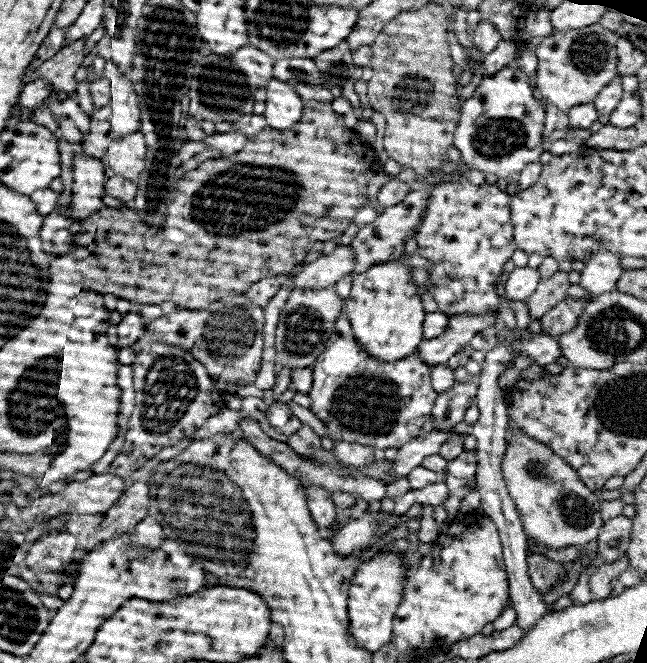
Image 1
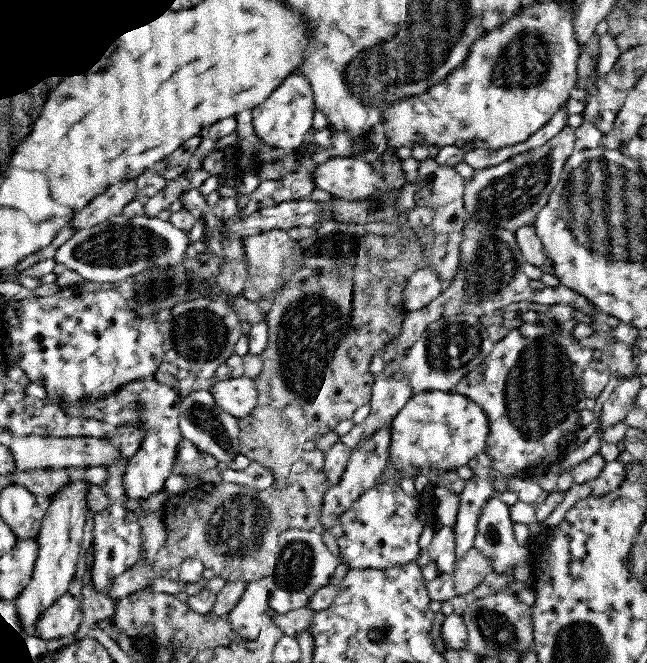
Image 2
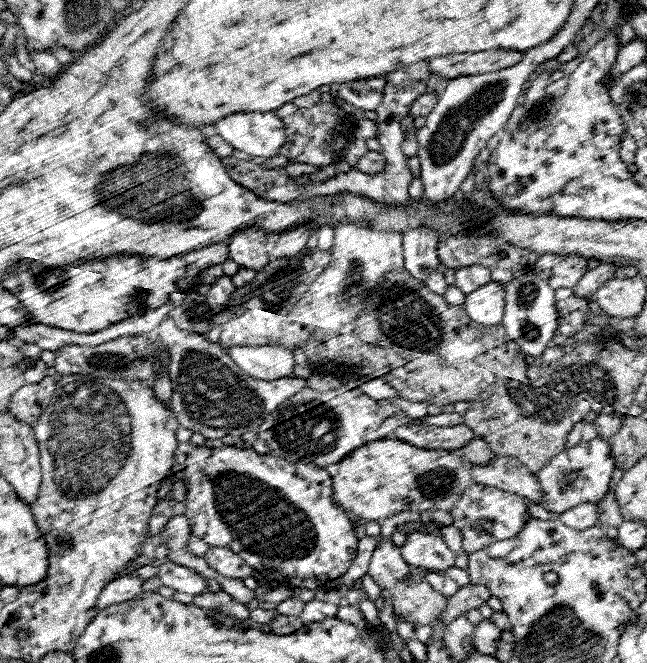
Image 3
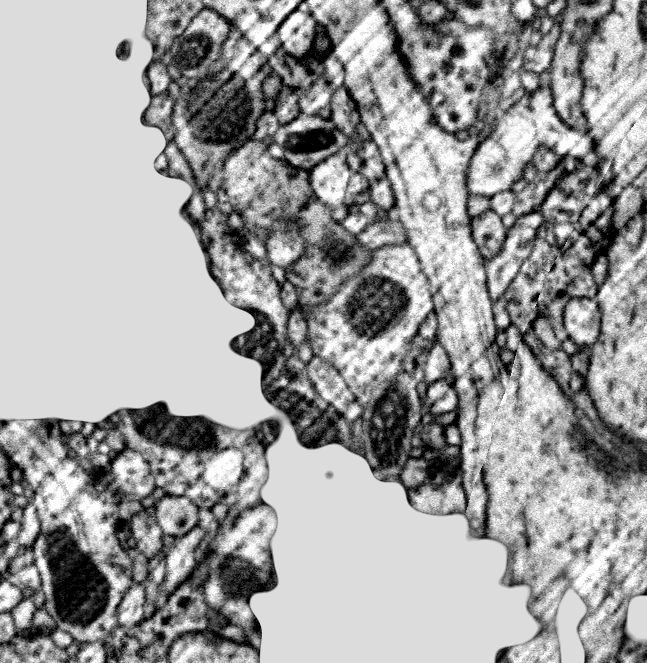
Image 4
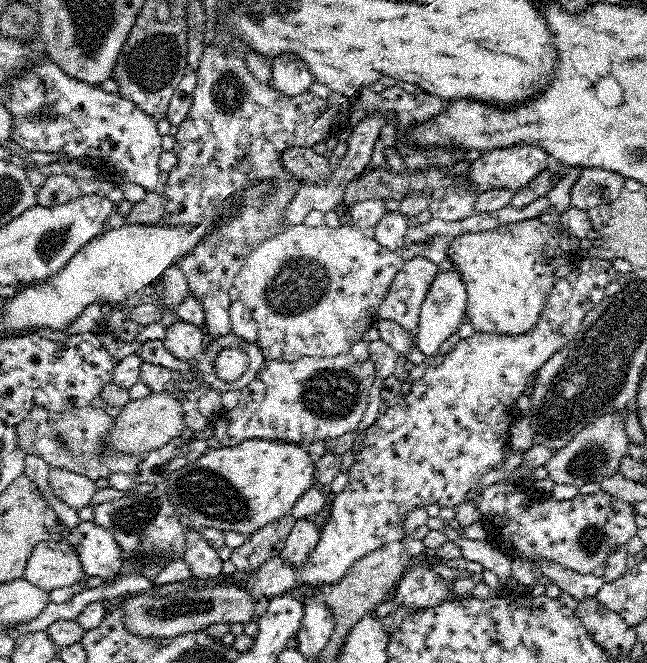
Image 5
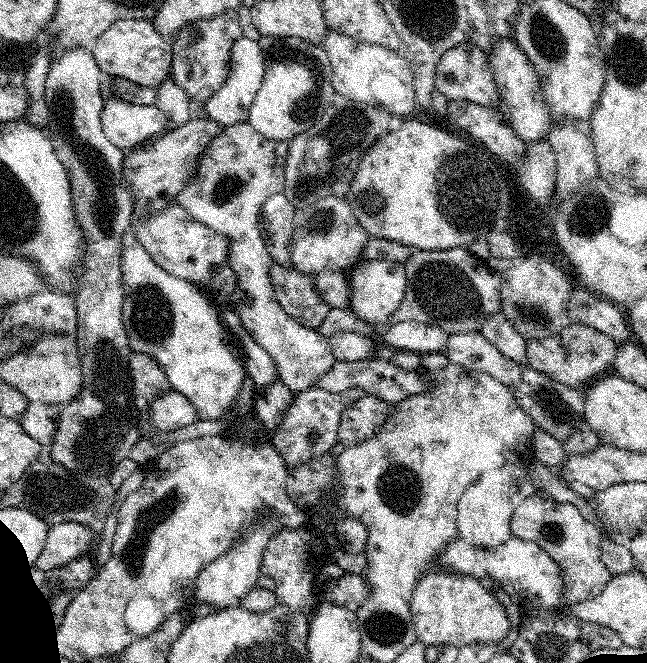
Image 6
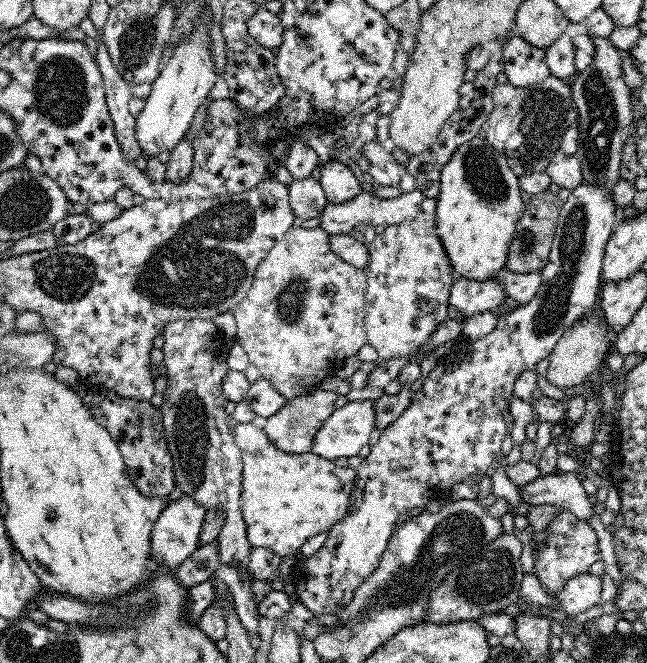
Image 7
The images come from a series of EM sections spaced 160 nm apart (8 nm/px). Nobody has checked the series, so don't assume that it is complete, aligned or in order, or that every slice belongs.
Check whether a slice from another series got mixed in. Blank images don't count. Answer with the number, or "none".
6

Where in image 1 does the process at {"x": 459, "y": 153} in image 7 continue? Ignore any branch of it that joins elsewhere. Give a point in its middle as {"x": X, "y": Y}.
{"x": 384, "y": 307}

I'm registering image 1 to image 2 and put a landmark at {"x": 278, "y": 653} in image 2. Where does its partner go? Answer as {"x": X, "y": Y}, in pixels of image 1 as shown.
{"x": 590, "y": 109}

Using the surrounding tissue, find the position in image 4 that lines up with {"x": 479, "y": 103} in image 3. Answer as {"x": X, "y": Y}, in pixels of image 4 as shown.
{"x": 532, "y": 128}

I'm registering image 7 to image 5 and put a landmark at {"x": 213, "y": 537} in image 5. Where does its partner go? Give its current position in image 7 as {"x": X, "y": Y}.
{"x": 527, "y": 185}

